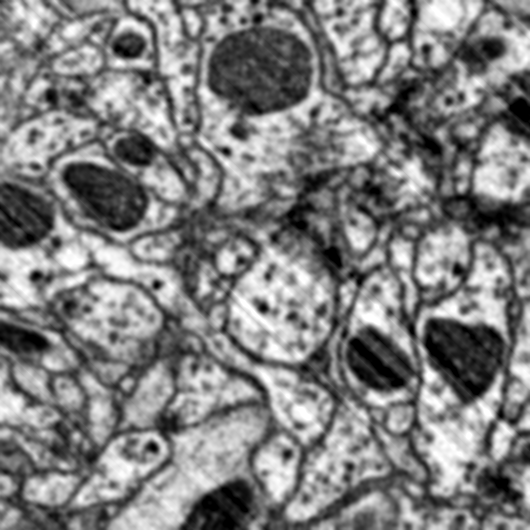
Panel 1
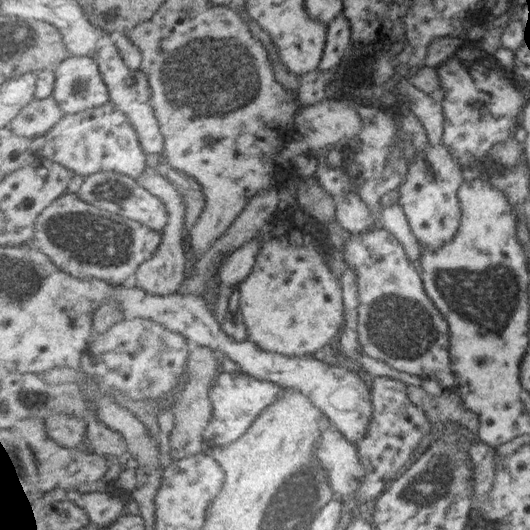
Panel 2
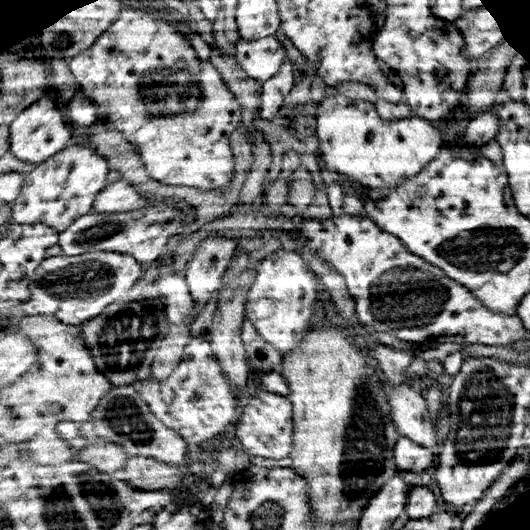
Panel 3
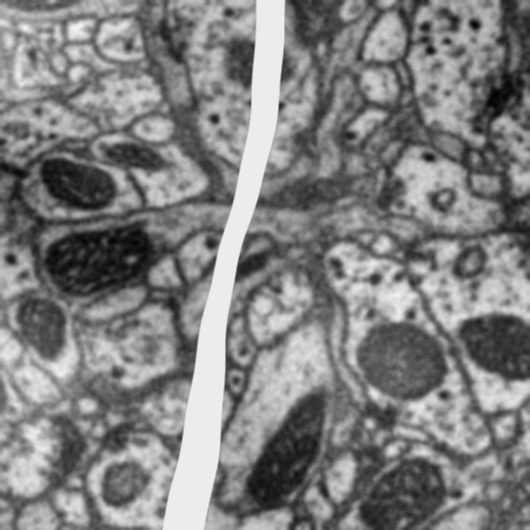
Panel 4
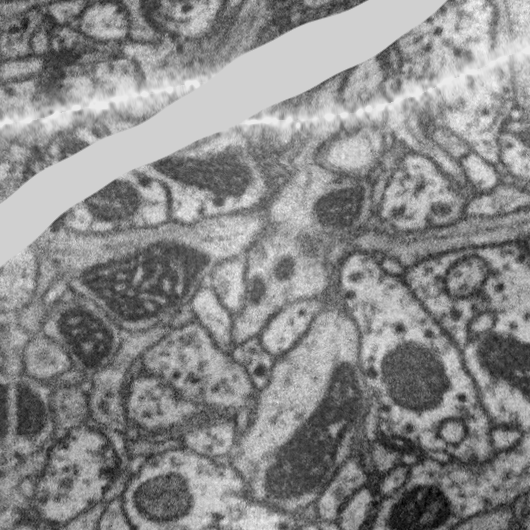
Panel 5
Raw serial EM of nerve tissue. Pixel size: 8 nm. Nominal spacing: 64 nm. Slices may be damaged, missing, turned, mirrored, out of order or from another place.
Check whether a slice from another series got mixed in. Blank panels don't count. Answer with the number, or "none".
none

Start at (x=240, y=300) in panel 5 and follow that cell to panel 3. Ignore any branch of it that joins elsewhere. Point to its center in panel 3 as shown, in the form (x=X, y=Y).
(x=207, y=268)

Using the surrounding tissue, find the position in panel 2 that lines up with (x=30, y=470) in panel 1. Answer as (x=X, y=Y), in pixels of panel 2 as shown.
(x=91, y=524)

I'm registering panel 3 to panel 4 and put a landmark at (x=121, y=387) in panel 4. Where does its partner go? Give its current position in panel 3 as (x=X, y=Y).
(x=217, y=435)

